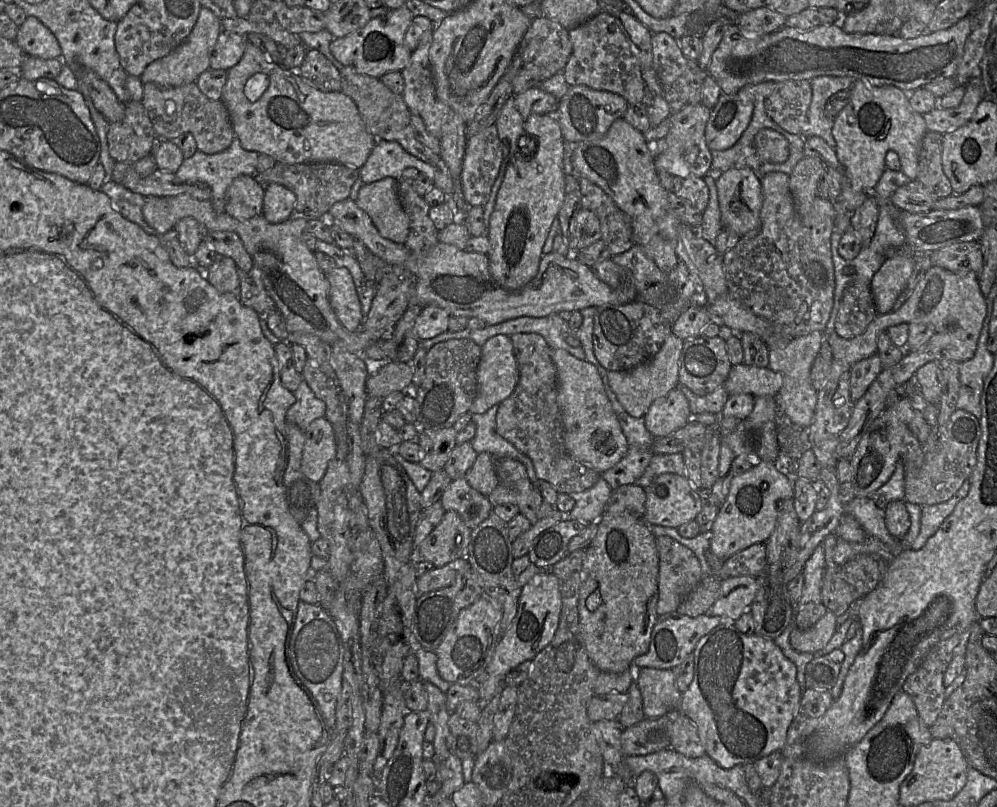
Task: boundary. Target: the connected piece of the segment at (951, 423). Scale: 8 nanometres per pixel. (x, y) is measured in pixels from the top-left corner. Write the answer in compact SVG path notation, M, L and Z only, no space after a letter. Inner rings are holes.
M959 409L952 413L945 426L936 426L927 442L921 443L924 452L922 467L905 473L904 502L927 506L949 500L970 477L975 467L981 434L980 420Z

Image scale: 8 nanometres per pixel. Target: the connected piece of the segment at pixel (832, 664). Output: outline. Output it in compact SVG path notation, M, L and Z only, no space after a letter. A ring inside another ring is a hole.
M840 649L813 658L805 670L806 688L830 691L838 679L843 660L844 653Z

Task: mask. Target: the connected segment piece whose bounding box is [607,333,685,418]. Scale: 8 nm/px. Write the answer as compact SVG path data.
M671 333L660 350L647 362L630 370L608 371L608 382L618 401L633 417L645 417L652 403L680 386L679 364L684 340Z

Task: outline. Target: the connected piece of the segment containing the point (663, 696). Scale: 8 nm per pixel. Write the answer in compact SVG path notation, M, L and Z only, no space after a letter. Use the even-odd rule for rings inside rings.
M642 668L636 673L647 718L659 718L680 709L682 693L676 686L672 670Z

